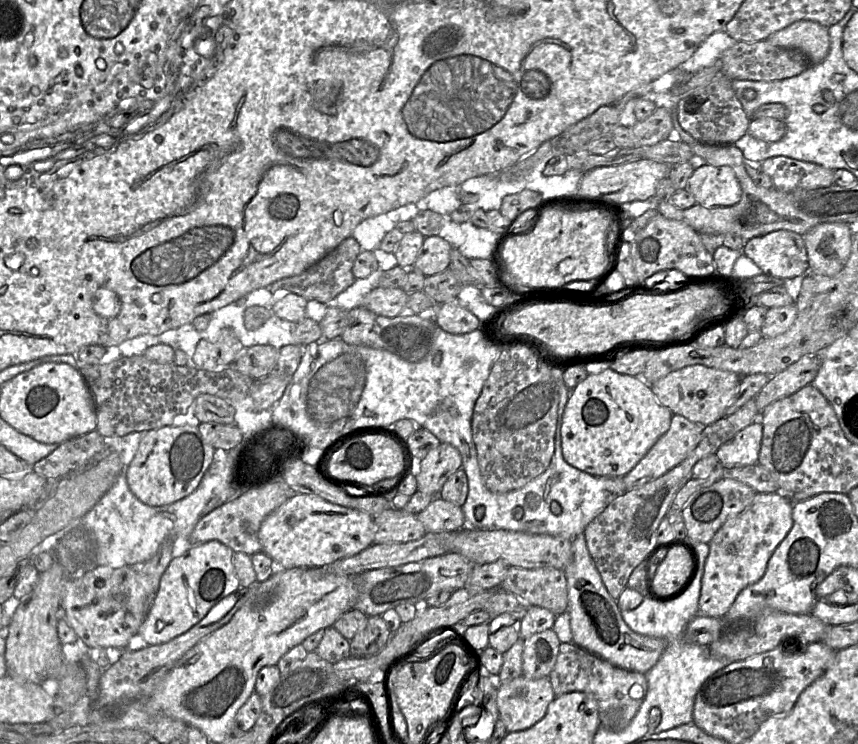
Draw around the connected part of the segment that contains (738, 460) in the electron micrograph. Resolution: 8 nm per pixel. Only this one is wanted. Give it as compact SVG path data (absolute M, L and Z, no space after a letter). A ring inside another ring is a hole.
M755 421L739 431L715 453L719 464L725 469L731 469L758 463L762 435L763 426L760 421Z

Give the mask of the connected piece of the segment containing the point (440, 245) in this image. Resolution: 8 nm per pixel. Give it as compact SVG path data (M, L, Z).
M428 236L419 250L412 268L424 276L433 276L447 269L450 265L452 245L442 237Z

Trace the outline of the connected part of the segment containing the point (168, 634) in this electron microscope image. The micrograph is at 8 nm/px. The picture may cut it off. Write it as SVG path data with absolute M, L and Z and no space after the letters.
M210 540L194 544L182 555L172 558L160 578L158 590L138 629L137 639L144 645L156 645L168 642L185 633L202 620L210 609L224 597L236 592L240 588L240 585L233 565L233 555L234 551L230 547L218 540Z

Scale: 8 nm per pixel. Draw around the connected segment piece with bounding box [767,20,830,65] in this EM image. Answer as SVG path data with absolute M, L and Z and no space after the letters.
M809 20L797 21L767 38L775 46L796 49L806 55L810 65L825 60L830 51L829 27Z

